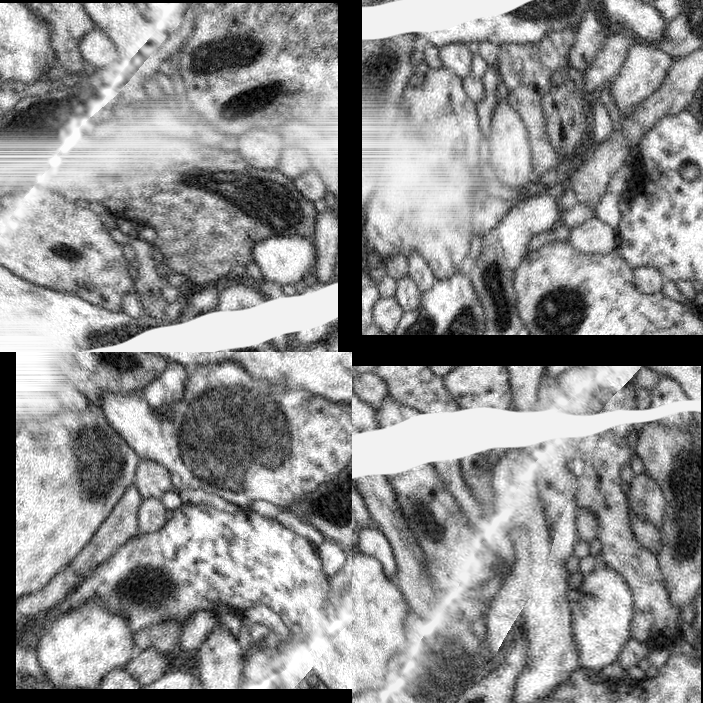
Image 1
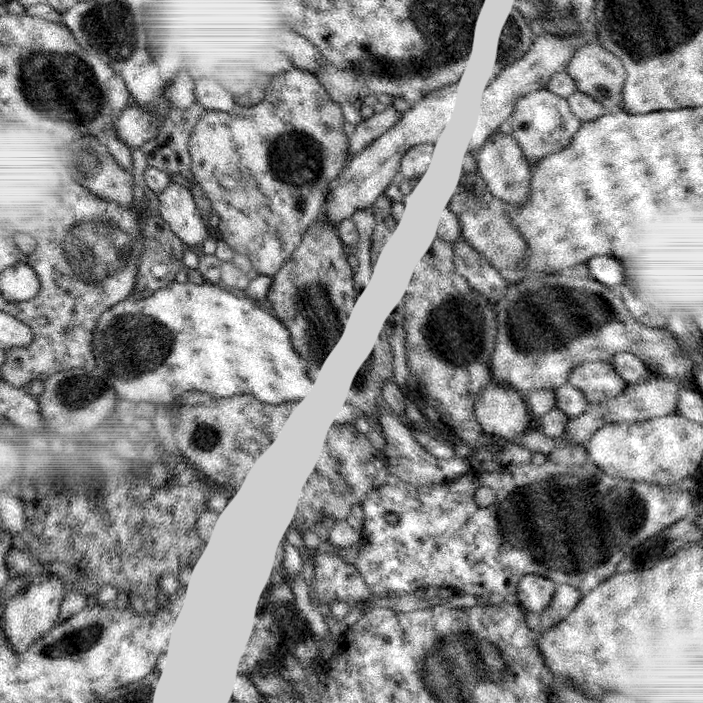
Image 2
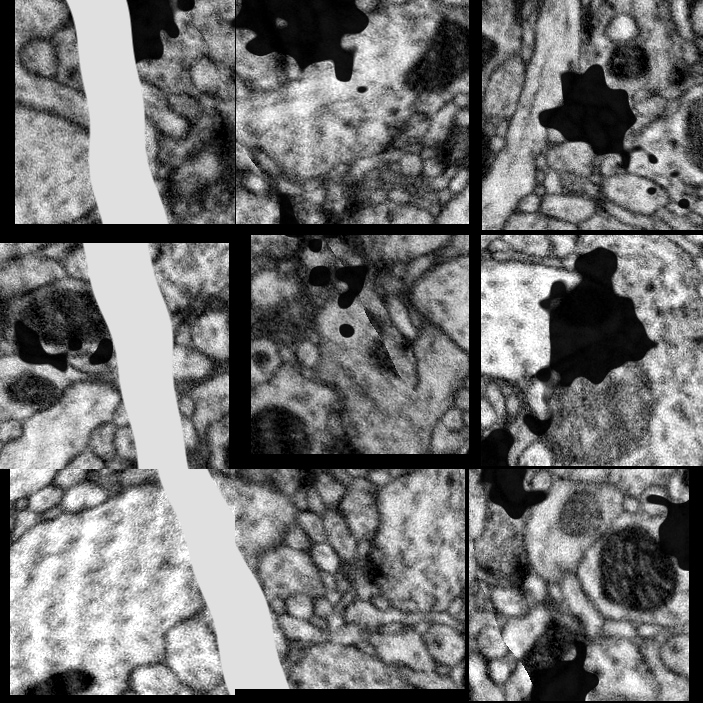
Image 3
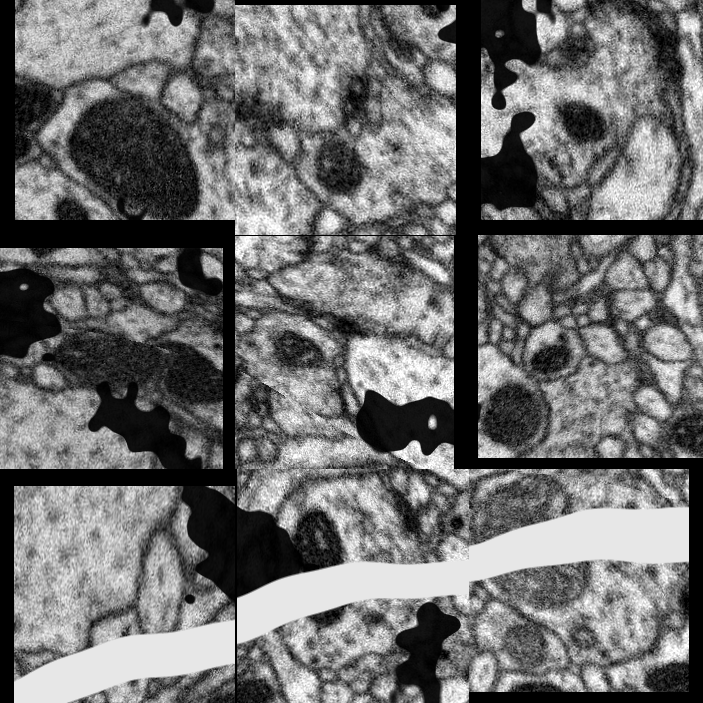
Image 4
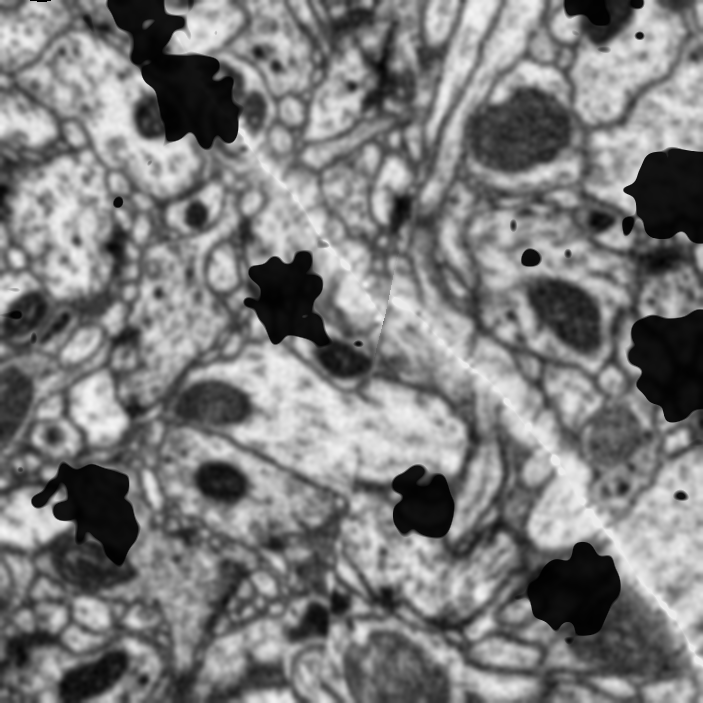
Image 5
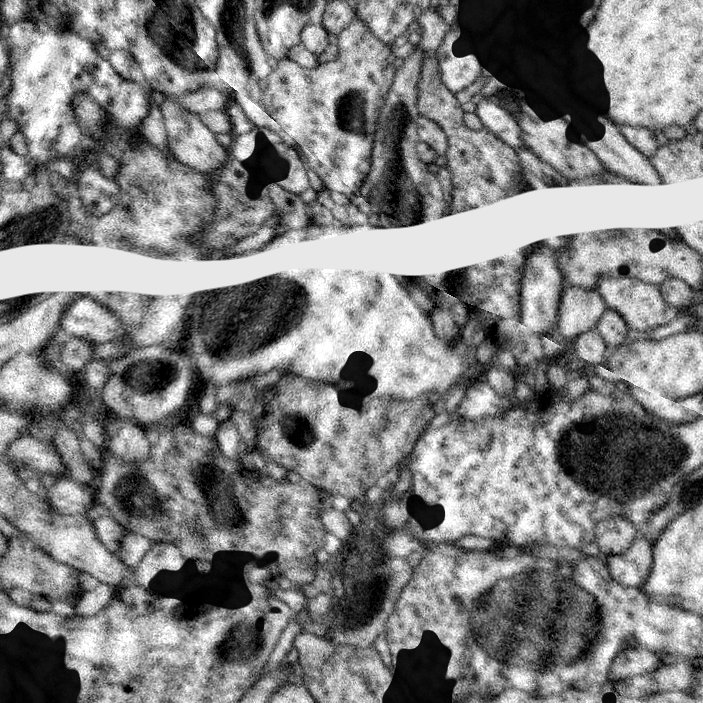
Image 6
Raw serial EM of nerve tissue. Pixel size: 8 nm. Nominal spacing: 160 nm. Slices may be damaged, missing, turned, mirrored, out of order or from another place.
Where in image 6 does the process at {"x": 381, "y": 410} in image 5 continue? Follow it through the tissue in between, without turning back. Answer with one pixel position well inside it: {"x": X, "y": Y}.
{"x": 346, "y": 312}

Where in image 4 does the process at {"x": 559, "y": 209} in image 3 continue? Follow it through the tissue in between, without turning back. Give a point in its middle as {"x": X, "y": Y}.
{"x": 602, "y": 344}

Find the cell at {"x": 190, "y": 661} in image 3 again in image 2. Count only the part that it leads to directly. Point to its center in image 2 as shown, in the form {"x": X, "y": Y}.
{"x": 505, "y": 170}

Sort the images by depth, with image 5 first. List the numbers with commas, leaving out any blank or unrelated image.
5, 1, 6, 2, 4, 3

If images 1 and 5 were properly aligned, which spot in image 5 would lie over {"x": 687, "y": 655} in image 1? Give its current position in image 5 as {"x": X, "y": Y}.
{"x": 331, "y": 145}

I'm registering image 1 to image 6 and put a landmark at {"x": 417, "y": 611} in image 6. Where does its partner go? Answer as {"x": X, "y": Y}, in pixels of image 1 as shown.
{"x": 330, "y": 453}

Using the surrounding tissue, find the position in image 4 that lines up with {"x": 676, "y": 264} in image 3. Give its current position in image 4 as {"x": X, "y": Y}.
{"x": 633, "y": 402}

